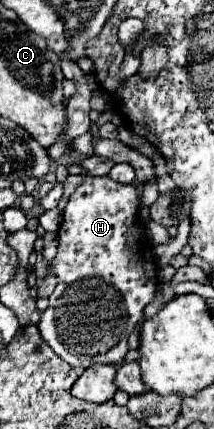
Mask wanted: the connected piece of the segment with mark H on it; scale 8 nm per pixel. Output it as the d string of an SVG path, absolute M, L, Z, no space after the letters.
M87 176L83 180L83 184L71 194L71 198L67 202L67 208L63 212L63 222L61 222L61 228L59 228L57 256L51 260L51 270L57 276L57 286L55 286L53 294L49 296L49 308L41 314L41 320L39 320L37 326L39 326L41 338L51 346L51 350L59 358L63 358L67 364L71 364L73 368L89 368L89 366L93 366L97 362L101 362L101 364L121 364L125 354L129 352L129 344L127 344L129 334L133 332L135 324L139 320L143 320L145 306L151 304L153 298L155 298L155 292L157 292L157 270L153 266L153 244L147 238L145 226L139 222L137 208L139 208L139 190L137 190L137 186L135 184L117 184L109 176L99 176L99 178Z

